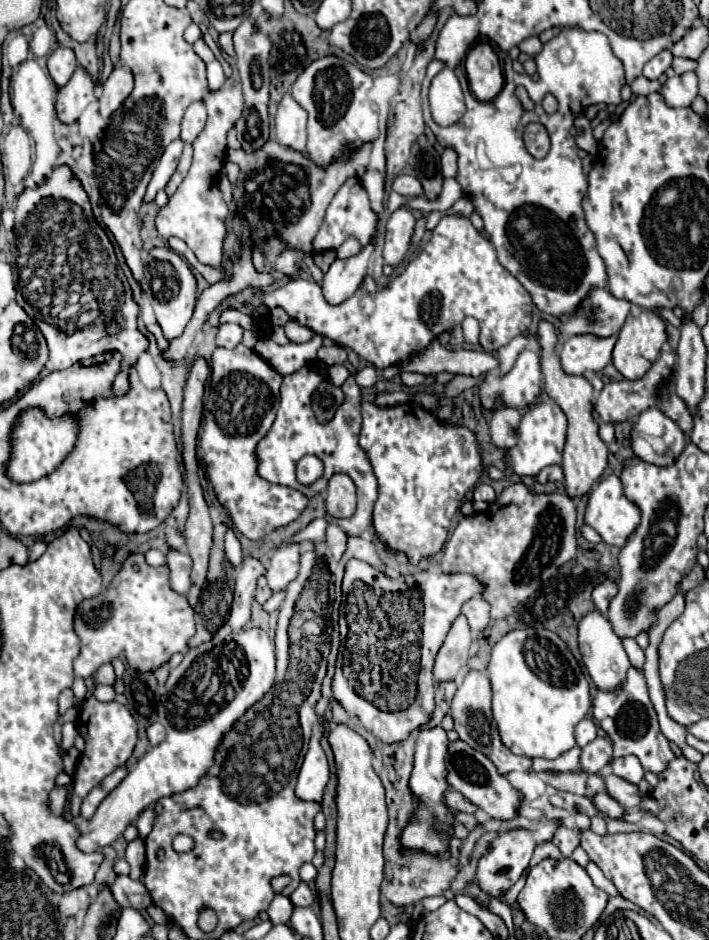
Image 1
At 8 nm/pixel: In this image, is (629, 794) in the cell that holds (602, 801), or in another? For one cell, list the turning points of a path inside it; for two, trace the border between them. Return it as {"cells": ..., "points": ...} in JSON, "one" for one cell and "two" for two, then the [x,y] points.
{"cells":"two","points":[[606,790],[606,792],[613,799],[615,799],[616,802],[619,802],[625,809]]}

